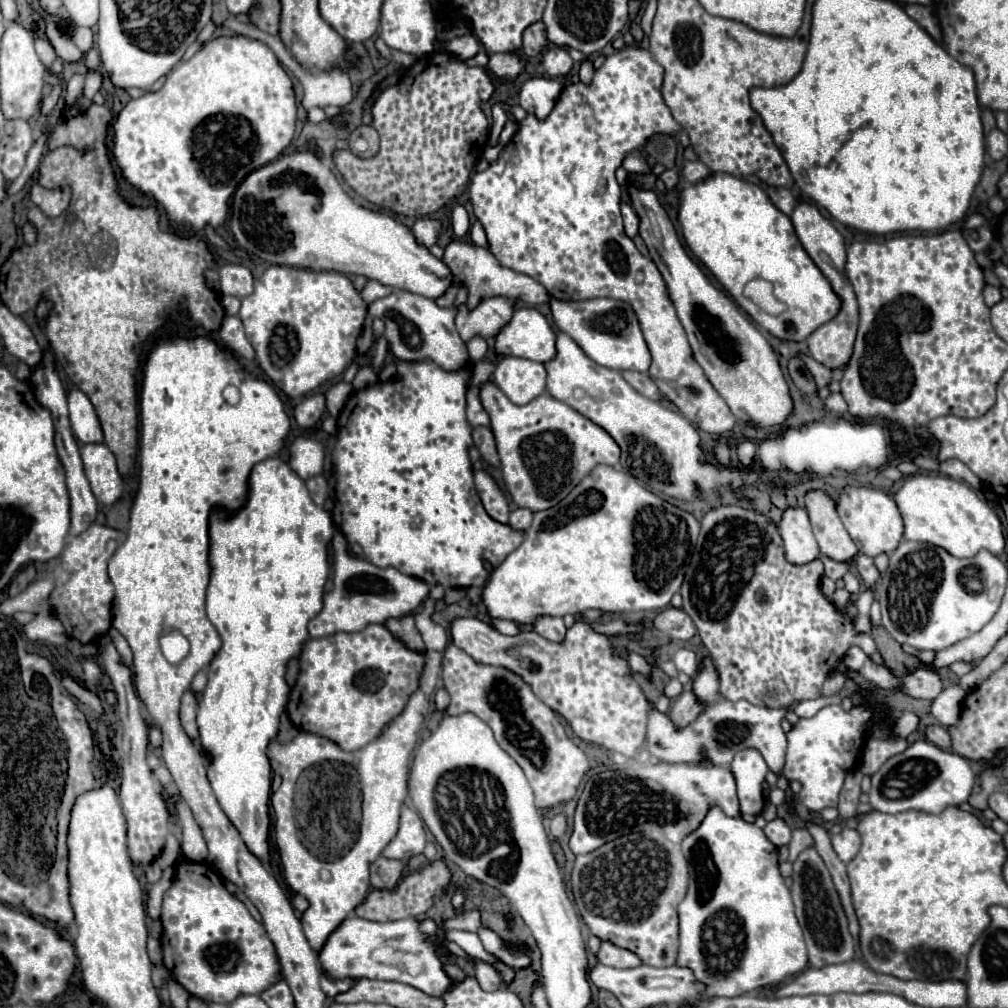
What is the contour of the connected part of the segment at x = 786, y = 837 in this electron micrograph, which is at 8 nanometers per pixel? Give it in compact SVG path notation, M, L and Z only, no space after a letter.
M780 817L768 821L766 827L764 827L764 833L766 833L766 837L768 837L776 847L788 845L788 843L790 843L790 835L792 835L790 827L788 827L786 821L780 819Z

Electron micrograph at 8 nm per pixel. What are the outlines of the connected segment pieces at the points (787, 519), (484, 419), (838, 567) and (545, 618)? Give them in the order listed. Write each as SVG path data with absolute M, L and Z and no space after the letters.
M788 507L782 513L778 529L780 529L780 535L784 539L786 559L790 563L804 565L804 563L810 563L812 559L816 559L820 555L806 509Z
M470 387L468 393L466 393L466 415L468 415L468 423L472 427L490 423L488 413L484 411L484 407L482 407L482 403L478 399L478 387Z
M822 557L824 561L824 567L826 567L826 575L830 579L840 579L848 569L850 569L850 563L840 563L840 561L834 561L834 559L828 559L828 557Z
M542 615L540 619L536 619L536 623L532 625L532 629L536 633L540 633L542 637L560 643L566 635L566 625L562 621L562 617L550 617L550 615Z

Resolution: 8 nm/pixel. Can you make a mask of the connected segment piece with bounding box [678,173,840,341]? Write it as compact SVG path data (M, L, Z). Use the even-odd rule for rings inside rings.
M712 173L708 179L688 185L680 191L680 211L678 221L682 223L682 235L690 251L712 271L712 275L724 285L724 289L734 297L734 301L758 323L764 325L766 331L770 331L774 337L784 341L804 341L812 331L816 331L820 325L828 323L838 311L840 311L840 299L832 291L828 279L820 273L820 269L814 265L814 261L808 257L804 247L800 245L792 221L772 205L768 195L754 183L748 183L740 177L734 177L730 173ZM752 279L764 279L770 281L772 291L782 299L788 309L780 315L768 315L760 307L756 307L750 299L742 295L742 289Z

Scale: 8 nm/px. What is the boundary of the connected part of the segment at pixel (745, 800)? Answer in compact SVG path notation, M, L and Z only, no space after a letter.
M744 749L734 755L730 771L736 779L736 791L742 815L756 815L762 809L762 783L768 765L756 749Z

